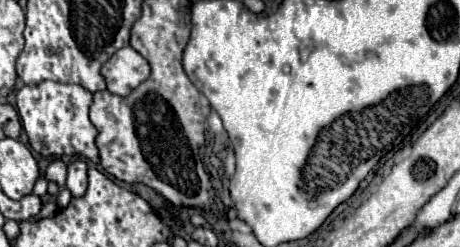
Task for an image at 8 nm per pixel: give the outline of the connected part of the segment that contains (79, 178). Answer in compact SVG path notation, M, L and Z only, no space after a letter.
M74 161L68 167L68 179L66 179L66 187L70 189L72 197L82 197L82 193L86 193L86 185L88 185L88 165L86 161Z

